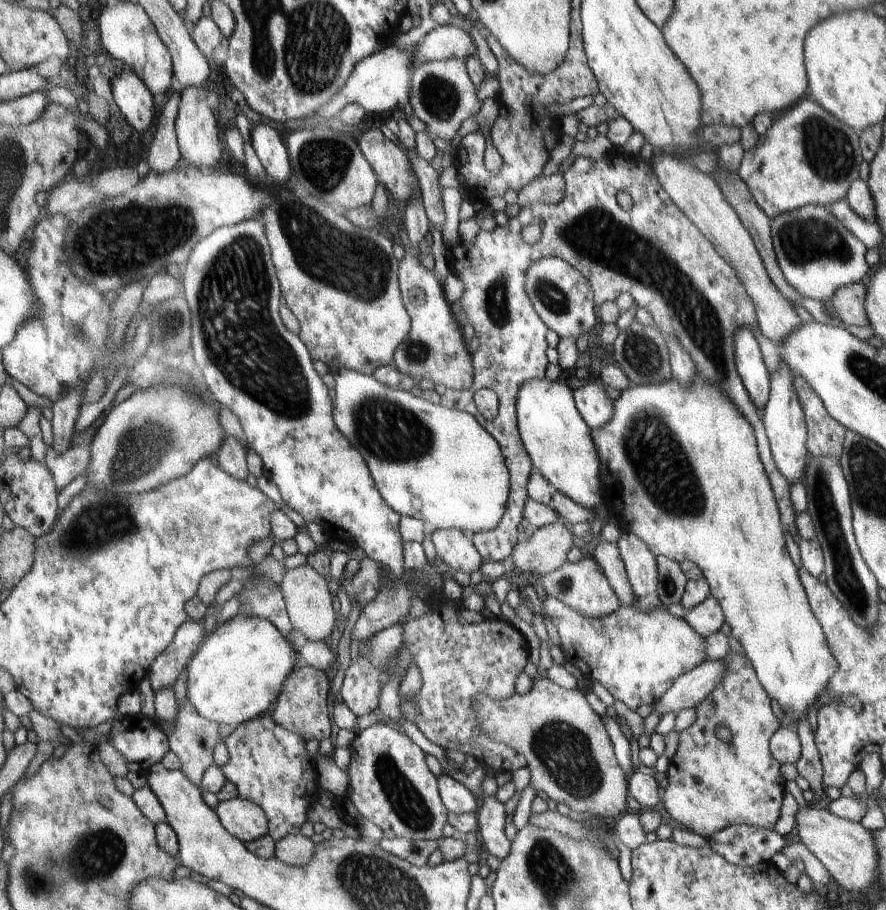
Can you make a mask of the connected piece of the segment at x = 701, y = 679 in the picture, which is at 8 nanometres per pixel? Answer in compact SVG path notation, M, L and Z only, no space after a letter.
M706 660L694 670L683 674L664 692L664 696L657 700L654 709L660 714L680 712L686 708L695 707L702 700L708 698L716 684L724 678L726 664L724 660Z

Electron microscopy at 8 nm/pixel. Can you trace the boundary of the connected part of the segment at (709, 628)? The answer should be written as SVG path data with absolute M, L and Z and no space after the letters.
M712 595L708 596L702 604L698 604L696 608L692 608L690 612L687 612L683 619L702 638L708 638L711 634L716 634L725 622L723 610Z

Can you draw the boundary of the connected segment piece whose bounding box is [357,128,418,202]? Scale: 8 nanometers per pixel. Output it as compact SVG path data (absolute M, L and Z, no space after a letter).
M371 128L360 136L357 140L358 146L364 155L364 158L368 161L368 164L372 167L372 170L378 177L379 184L382 184L388 193L399 200L400 202L408 202L410 196L412 196L412 186L416 186L418 179L416 178L414 169L408 162L408 157L405 152L398 146L395 141L390 141L384 137L381 129Z

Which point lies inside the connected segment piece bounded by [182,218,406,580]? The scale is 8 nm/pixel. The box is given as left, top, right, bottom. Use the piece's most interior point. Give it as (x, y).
(251, 362)

